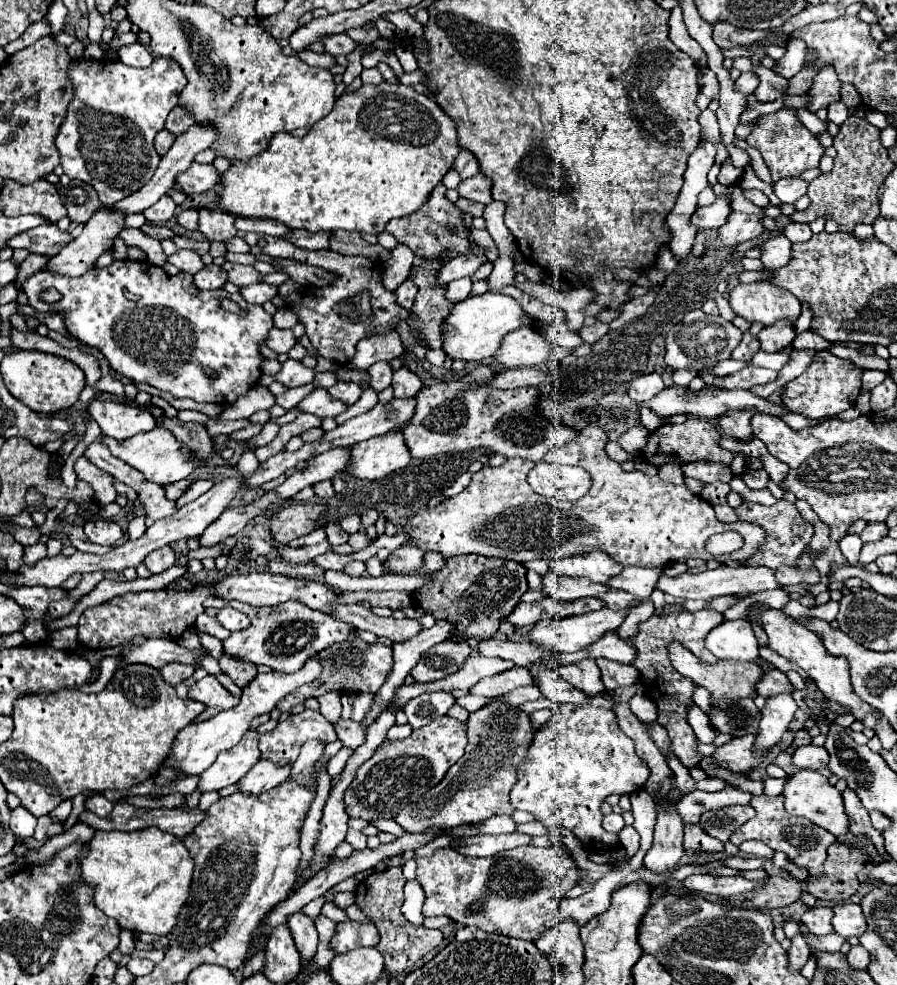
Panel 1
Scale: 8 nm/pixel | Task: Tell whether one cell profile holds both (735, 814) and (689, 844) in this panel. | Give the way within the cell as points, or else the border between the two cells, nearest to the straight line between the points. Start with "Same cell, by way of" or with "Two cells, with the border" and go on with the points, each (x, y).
Two cells, with the border (699, 826), (699, 828), (702, 828), (705, 832), (708, 832), (712, 837), (715, 837), (717, 840), (720, 840), (724, 844)

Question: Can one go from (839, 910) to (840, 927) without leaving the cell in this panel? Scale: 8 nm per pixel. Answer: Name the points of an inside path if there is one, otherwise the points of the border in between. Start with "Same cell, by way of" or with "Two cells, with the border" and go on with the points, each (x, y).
Same cell, by way of (840, 919)

